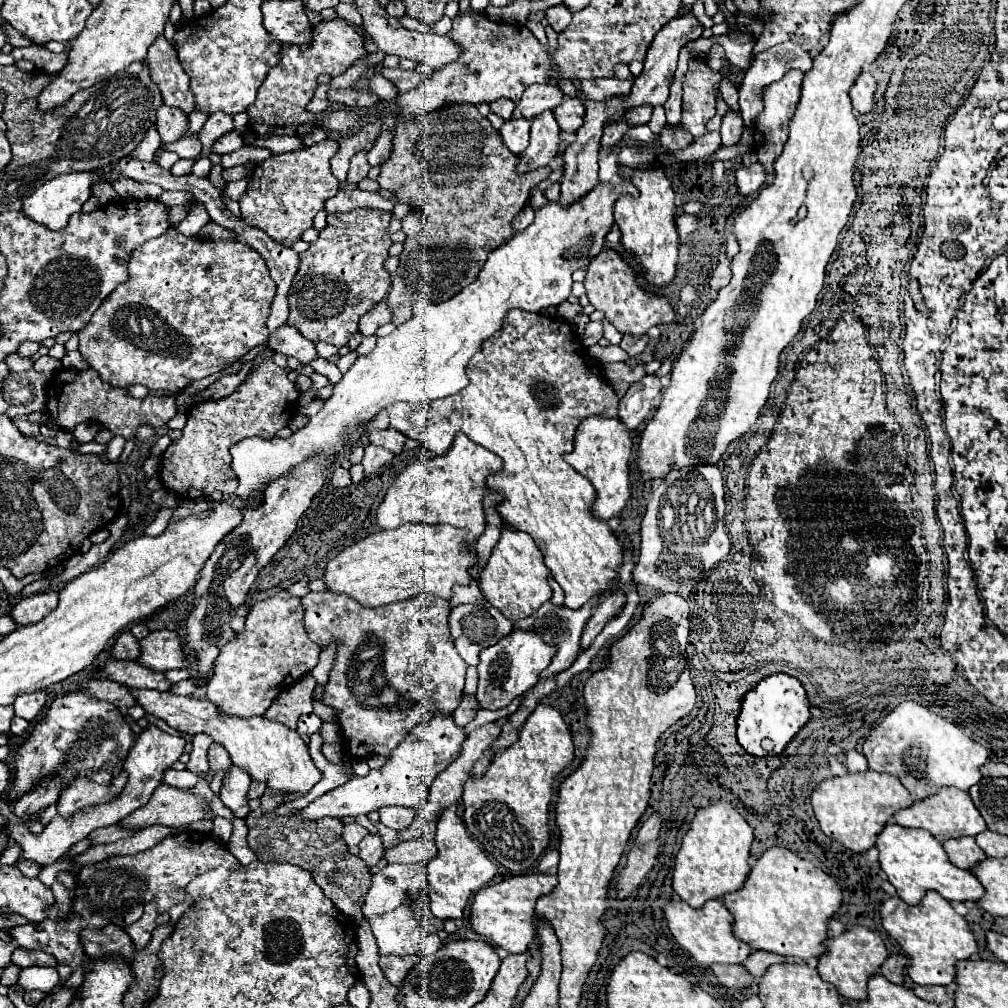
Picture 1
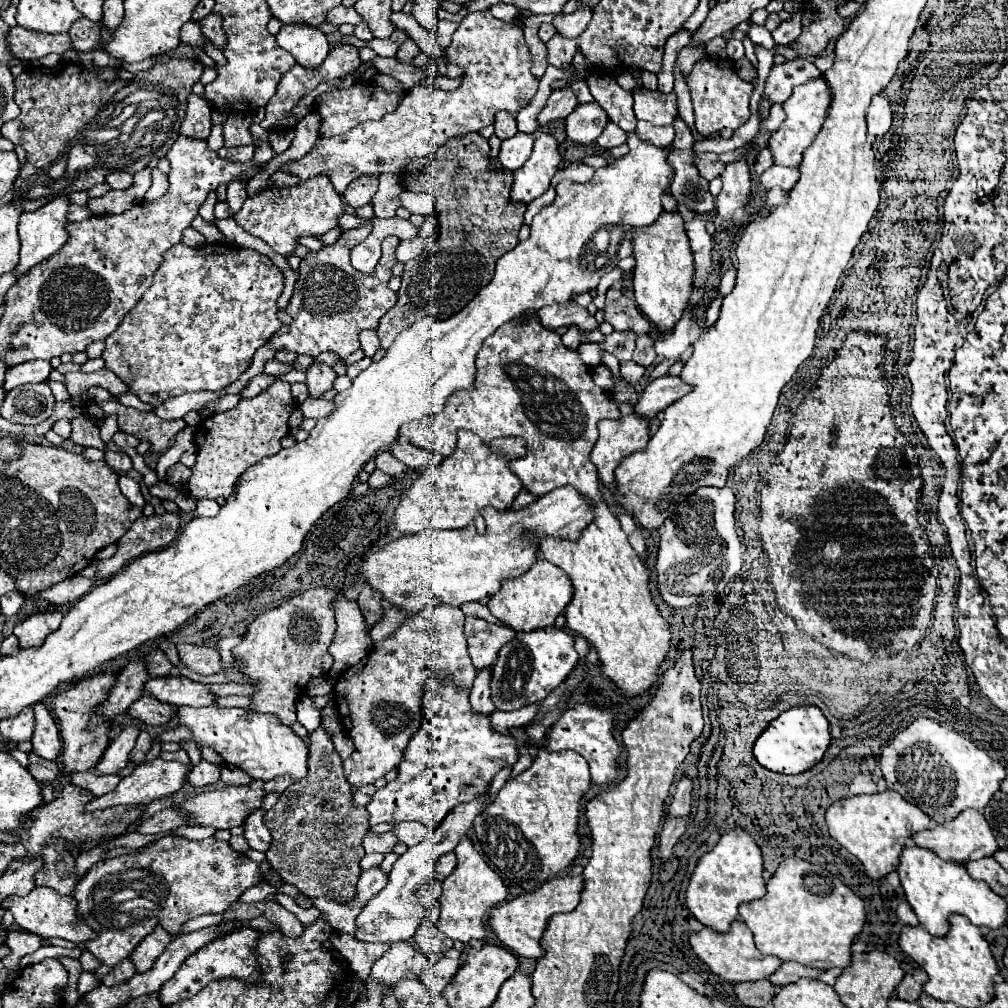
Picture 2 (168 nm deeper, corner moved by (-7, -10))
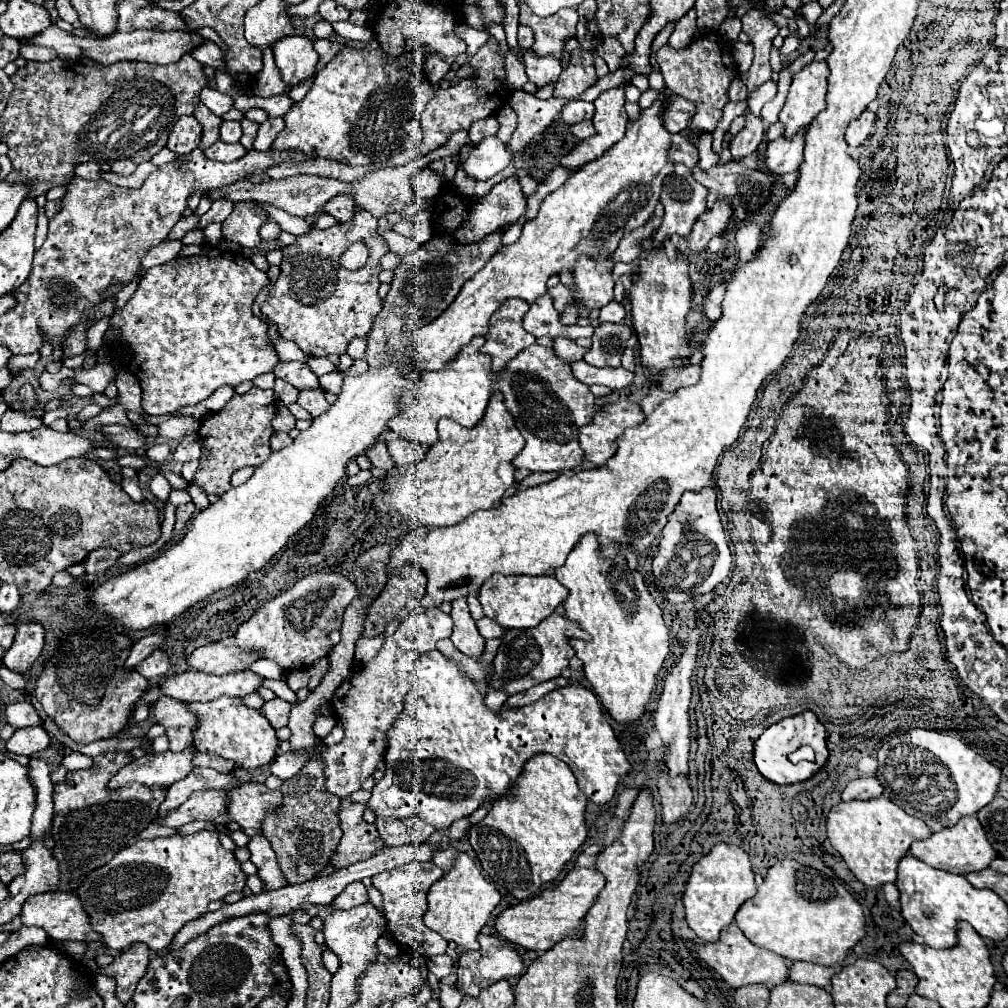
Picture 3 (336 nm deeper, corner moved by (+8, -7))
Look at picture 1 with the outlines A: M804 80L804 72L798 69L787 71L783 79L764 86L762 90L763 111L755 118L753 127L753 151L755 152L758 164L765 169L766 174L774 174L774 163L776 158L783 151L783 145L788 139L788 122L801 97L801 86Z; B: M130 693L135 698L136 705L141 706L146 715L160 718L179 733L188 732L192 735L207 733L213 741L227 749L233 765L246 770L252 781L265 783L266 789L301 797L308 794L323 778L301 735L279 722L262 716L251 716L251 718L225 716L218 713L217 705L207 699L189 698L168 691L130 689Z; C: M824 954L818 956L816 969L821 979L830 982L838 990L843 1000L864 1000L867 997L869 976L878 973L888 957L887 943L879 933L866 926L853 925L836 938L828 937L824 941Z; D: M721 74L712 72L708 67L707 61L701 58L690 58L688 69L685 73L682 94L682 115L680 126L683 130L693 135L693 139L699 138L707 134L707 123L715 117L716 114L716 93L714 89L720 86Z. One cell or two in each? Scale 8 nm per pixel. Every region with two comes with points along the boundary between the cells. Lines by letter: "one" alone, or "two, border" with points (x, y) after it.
A: one
B: one
C: one
D: one

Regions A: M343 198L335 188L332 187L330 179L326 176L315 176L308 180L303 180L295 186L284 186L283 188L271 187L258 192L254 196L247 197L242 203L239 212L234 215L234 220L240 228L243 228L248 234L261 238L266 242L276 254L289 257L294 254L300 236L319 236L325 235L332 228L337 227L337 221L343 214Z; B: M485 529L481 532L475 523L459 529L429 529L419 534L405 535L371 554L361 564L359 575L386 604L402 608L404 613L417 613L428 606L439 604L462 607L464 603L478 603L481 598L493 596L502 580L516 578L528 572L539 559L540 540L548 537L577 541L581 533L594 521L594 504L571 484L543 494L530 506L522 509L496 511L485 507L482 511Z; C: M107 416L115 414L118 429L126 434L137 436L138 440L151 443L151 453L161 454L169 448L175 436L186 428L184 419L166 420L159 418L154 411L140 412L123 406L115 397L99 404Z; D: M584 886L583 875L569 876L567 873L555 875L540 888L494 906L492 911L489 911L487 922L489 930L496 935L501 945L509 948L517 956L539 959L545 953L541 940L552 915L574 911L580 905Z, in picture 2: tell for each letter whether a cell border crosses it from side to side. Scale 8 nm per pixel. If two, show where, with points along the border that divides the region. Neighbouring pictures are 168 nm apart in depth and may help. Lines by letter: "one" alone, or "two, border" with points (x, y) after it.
A: one
B: one
C: one
D: one

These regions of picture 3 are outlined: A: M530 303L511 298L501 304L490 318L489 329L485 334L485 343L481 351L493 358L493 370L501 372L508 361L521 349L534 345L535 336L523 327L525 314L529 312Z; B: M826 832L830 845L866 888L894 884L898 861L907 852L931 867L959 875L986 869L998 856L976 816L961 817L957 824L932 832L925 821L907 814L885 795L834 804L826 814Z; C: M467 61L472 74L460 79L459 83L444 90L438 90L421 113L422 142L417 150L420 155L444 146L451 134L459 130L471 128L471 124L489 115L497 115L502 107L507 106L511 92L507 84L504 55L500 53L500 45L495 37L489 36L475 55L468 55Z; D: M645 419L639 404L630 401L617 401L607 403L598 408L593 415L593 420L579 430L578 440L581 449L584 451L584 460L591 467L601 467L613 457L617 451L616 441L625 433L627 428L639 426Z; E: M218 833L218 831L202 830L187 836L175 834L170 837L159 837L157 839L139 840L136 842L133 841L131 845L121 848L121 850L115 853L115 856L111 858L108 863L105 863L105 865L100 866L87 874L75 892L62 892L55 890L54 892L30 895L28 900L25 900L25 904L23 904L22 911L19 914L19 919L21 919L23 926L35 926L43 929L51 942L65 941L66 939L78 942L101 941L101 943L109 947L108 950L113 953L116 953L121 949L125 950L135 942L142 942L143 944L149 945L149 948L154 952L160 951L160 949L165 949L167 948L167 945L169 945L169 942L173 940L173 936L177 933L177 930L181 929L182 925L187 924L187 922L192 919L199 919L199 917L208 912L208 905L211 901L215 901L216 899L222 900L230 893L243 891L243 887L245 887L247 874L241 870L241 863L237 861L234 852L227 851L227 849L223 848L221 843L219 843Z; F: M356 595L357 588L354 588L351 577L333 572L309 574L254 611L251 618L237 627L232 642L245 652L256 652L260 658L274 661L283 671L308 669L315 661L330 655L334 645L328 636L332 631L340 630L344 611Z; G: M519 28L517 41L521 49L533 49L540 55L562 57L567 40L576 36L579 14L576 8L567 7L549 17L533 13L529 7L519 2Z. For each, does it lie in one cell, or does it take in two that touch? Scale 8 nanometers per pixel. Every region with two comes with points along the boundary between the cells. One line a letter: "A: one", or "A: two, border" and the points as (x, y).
A: one
B: two, border (932, 832), (929, 836), (917, 839), (909, 847), (908, 851)
C: one
D: one
E: two, border (75, 892), (88, 917), (90, 926), (99, 937), (98, 940)
F: one
G: two, border (520, 25), (524, 23), (532, 31), (533, 42), (531, 47)

